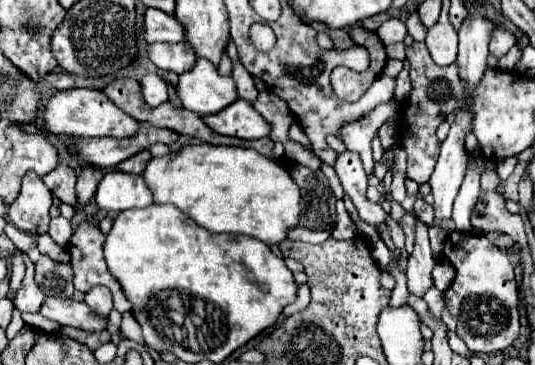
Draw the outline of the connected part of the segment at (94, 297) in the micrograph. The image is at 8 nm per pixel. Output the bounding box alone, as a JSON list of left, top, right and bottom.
[85,287,113,319]

